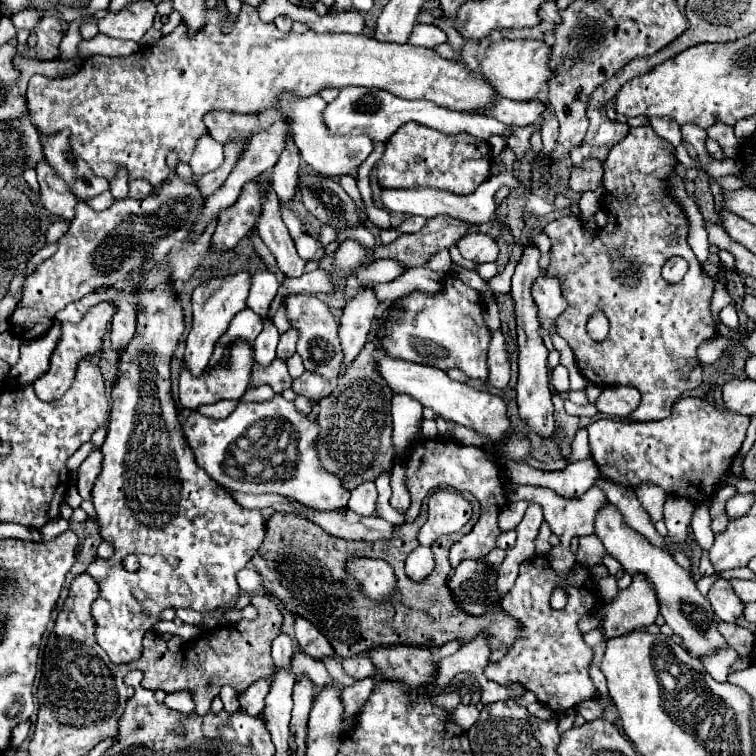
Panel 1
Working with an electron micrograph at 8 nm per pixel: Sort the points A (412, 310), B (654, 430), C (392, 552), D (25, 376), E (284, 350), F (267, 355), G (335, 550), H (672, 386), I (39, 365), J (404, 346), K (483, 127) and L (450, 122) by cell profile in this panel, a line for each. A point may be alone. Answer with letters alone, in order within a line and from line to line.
A J
B
C G
D I
E
F
H
K L

